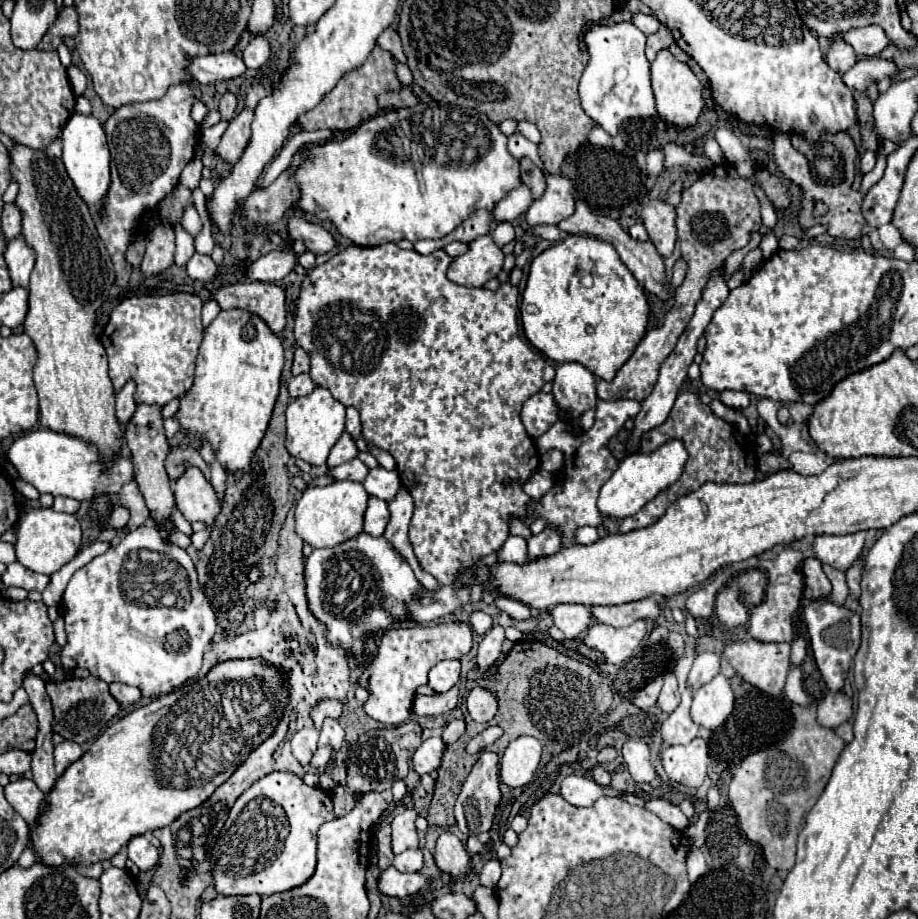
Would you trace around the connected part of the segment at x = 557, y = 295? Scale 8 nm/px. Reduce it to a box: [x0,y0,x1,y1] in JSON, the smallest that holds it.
[521,234,649,382]

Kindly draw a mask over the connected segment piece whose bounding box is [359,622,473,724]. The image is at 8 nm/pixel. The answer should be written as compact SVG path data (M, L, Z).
M441 624L441 626L411 626L411 628L389 628L381 636L379 656L361 674L359 686L371 692L365 702L365 712L383 724L401 724L409 718L413 706L413 694L417 686L427 682L427 672L445 658L465 656L471 650L473 638L469 624Z

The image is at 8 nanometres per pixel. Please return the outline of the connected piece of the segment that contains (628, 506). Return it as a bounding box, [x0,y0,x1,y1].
[597,438,689,518]

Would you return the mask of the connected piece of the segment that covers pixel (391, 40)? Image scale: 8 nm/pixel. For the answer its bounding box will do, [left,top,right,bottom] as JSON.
[377,28,405,64]

